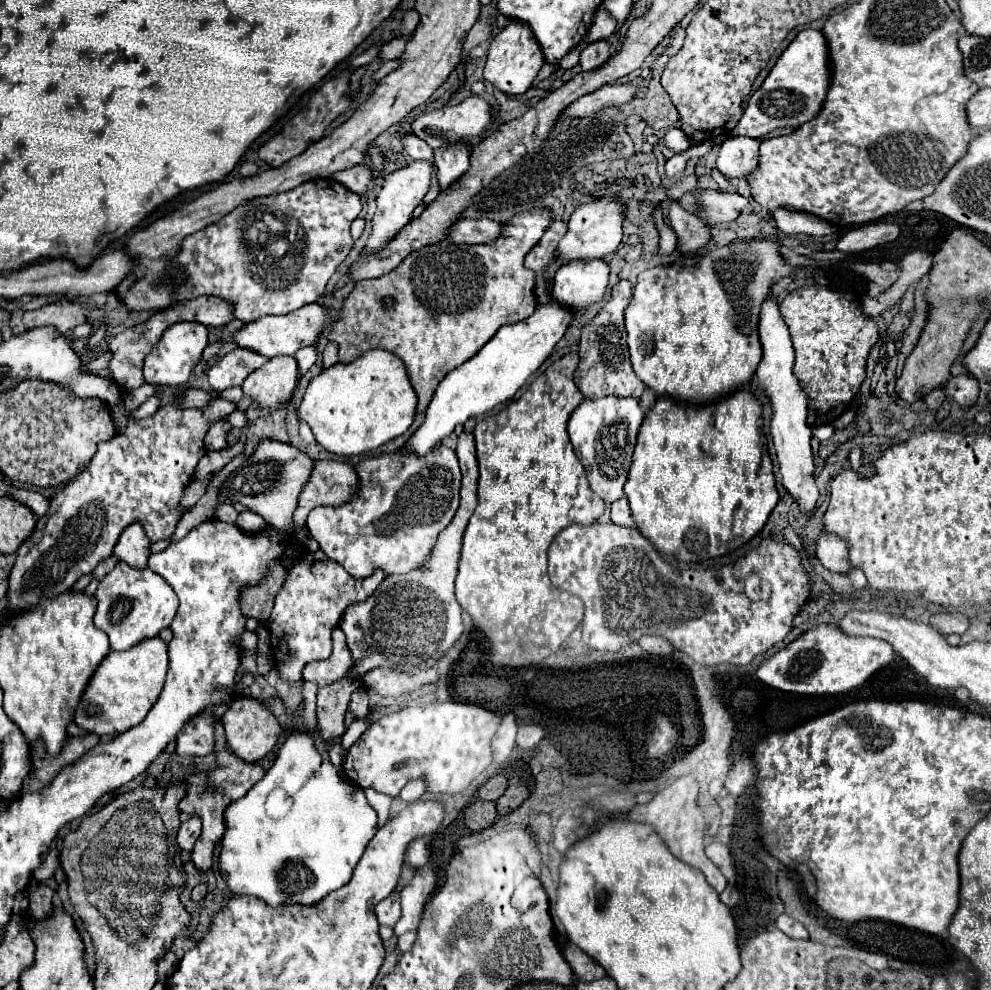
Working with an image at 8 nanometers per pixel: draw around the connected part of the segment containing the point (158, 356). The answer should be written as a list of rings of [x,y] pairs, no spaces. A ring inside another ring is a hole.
[[[178,322],[170,326],[160,342],[154,346],[154,350],[148,354],[144,362],[144,378],[148,384],[160,384],[160,386],[178,386],[188,380],[190,372],[202,358],[202,350],[208,346],[208,330],[202,324],[196,322]]]

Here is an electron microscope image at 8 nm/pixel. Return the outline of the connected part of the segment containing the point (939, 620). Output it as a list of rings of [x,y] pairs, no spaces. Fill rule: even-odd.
[[[934,614],[930,618],[930,624],[944,636],[964,634],[968,630],[968,618],[964,614]]]

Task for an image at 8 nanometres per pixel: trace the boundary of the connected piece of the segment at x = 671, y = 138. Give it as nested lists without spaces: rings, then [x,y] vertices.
[[[672,128],[672,130],[668,130],[666,132],[666,136],[664,136],[664,144],[670,148],[670,150],[674,150],[674,152],[686,152],[688,148],[690,148],[690,144],[688,144],[688,136],[682,132],[682,130],[676,130],[676,128]]]

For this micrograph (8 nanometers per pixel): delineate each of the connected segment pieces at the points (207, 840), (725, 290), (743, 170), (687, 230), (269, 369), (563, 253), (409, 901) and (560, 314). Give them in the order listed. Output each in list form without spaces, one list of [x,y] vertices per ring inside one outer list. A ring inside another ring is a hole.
[[[216,726],[216,762],[220,764],[218,770],[212,770],[208,776],[202,776],[200,774],[192,774],[186,784],[188,784],[188,790],[186,790],[186,798],[180,802],[180,810],[188,812],[190,816],[198,816],[202,820],[202,834],[198,838],[198,842],[194,844],[194,850],[192,850],[192,862],[194,866],[198,868],[200,874],[208,872],[210,866],[212,866],[212,852],[214,852],[214,846],[216,842],[220,842],[222,834],[224,834],[224,808],[228,806],[228,802],[232,800],[238,800],[242,796],[246,796],[246,792],[264,776],[264,770],[262,766],[258,764],[248,764],[232,754],[228,754],[224,750],[224,728],[222,726]]]
[[[776,236],[736,240],[706,254],[694,254],[670,266],[654,266],[638,274],[632,300],[624,310],[624,320],[634,372],[650,390],[658,396],[668,394],[678,402],[706,404],[750,384],[762,360],[762,346],[758,340],[762,302],[778,280],[798,270],[782,258],[778,246]]]
[[[730,136],[720,146],[716,168],[728,178],[746,176],[758,164],[758,146],[760,142],[756,138]]]
[[[672,202],[672,206],[670,206],[670,222],[678,236],[678,248],[682,252],[694,254],[694,252],[698,252],[698,248],[708,244],[710,228],[706,228],[700,222],[700,218],[686,212],[678,202]]]
[[[294,356],[270,358],[264,366],[254,370],[242,384],[244,394],[260,406],[280,406],[290,402],[298,376]]]
[[[606,194],[600,198],[592,198],[588,204],[582,204],[574,210],[568,222],[568,232],[560,240],[556,258],[564,264],[576,258],[606,258],[614,252],[622,242],[622,222],[626,216],[626,204],[618,194]]]
[[[428,862],[422,868],[416,868],[416,874],[412,878],[412,882],[408,886],[404,886],[404,890],[400,892],[402,896],[402,916],[398,920],[398,924],[394,926],[394,932],[400,936],[408,930],[416,930],[422,918],[422,910],[424,904],[430,896],[430,892],[434,890],[436,884],[436,870],[434,864]]]
[[[550,300],[544,306],[538,306],[530,318],[518,324],[502,326],[494,334],[494,338],[480,350],[480,354],[474,354],[468,362],[452,370],[438,384],[438,390],[426,410],[426,420],[408,440],[406,448],[416,454],[426,454],[434,444],[442,442],[454,430],[456,424],[464,424],[468,418],[482,416],[494,406],[508,402],[550,356],[552,348],[564,336],[570,322],[572,314],[568,314],[564,306],[556,306],[556,302]]]

